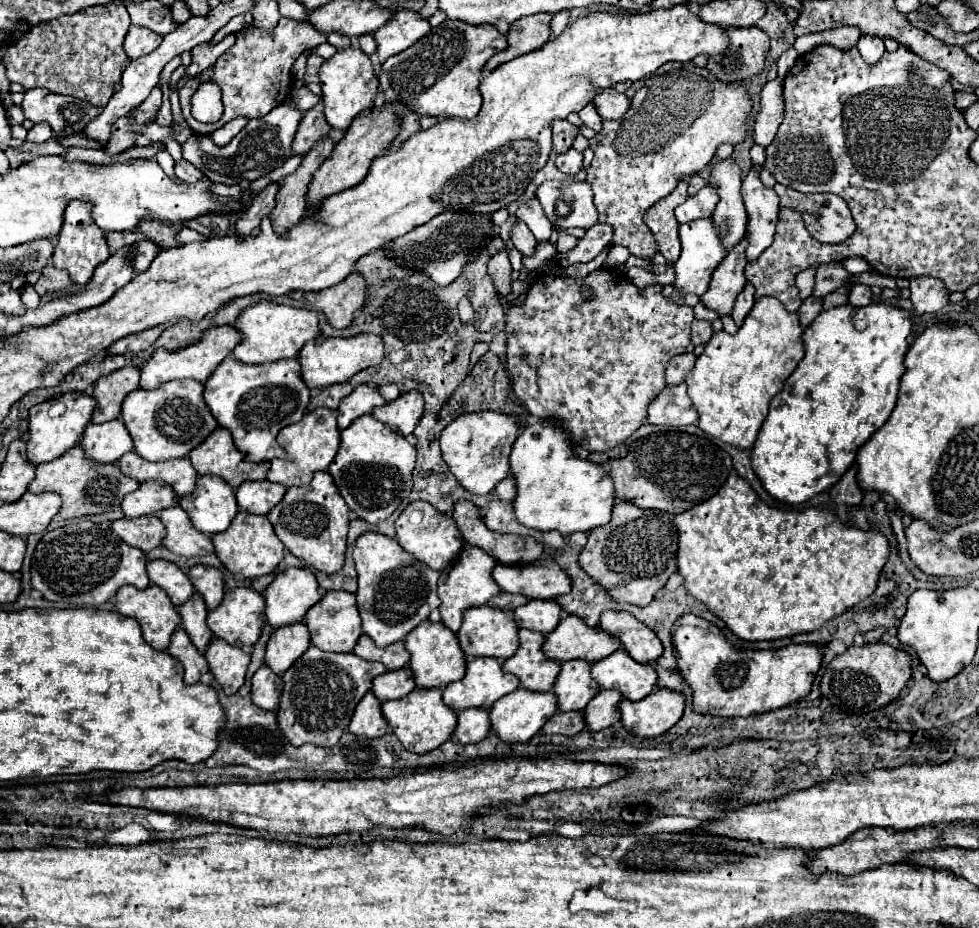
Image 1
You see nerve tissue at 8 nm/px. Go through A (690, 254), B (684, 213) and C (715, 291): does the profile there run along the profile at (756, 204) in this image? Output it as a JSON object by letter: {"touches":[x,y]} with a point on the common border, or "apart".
{"A":"apart","B":"apart","C":{"touches":[745,248]}}

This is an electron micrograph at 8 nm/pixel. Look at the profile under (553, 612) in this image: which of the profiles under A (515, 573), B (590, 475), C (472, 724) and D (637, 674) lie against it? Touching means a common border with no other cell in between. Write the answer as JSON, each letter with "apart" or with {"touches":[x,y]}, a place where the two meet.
{"A":{"touches":[541,599]},"B":"apart","C":"apart","D":"apart"}

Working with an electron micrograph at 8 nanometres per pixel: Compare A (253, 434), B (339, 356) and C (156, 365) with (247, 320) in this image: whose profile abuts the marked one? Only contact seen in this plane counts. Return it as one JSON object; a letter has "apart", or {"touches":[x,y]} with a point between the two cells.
{"A":{"touches":[261,363]},"B":{"touches":[305,343]},"C":{"touches":[241,337]}}

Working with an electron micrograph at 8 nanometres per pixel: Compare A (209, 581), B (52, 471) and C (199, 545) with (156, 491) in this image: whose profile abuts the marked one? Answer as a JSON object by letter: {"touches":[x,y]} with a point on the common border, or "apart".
{"A":"apart","B":{"touches":[127,494]},"C":{"touches":[166,507]}}

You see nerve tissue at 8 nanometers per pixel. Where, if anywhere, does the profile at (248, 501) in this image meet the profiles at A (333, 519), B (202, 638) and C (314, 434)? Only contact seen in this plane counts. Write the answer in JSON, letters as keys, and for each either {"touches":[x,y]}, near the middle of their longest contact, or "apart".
{"A":{"touches":[278,503]},"B":"apart","C":{"touches":[276,483]}}

